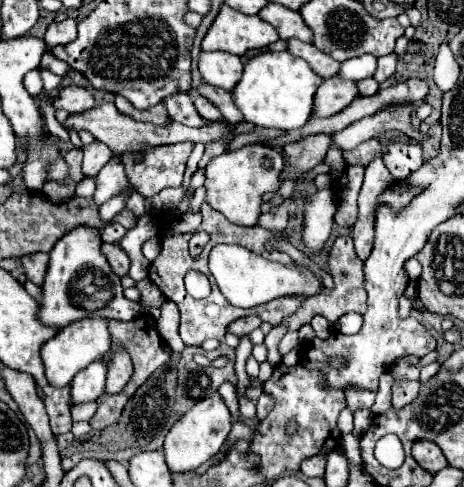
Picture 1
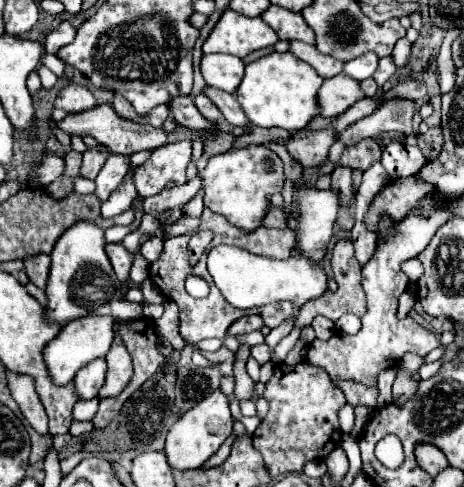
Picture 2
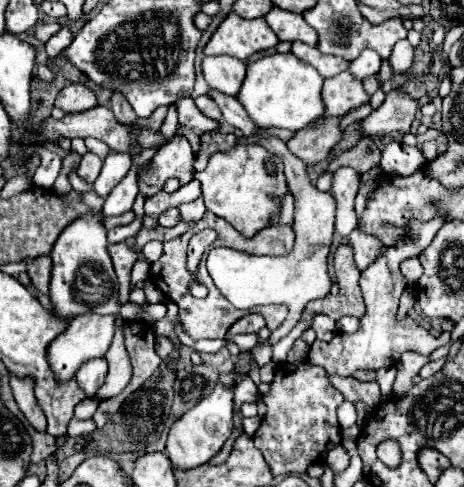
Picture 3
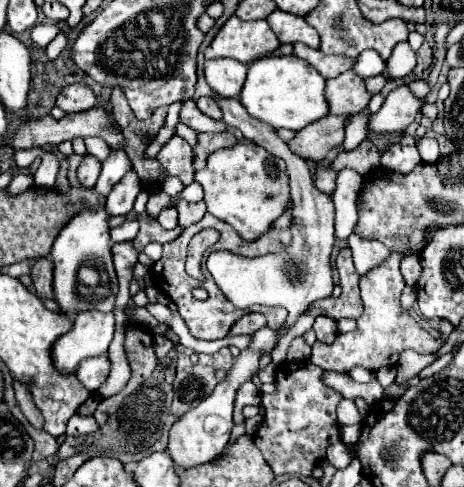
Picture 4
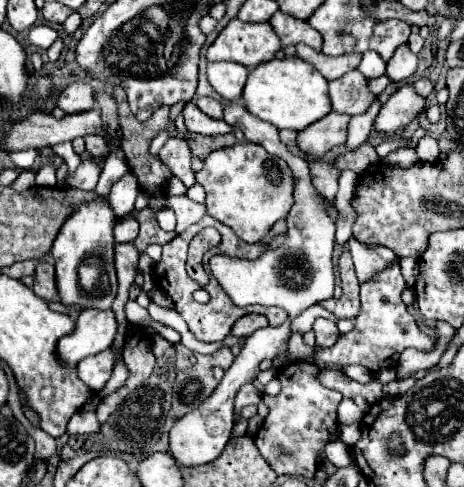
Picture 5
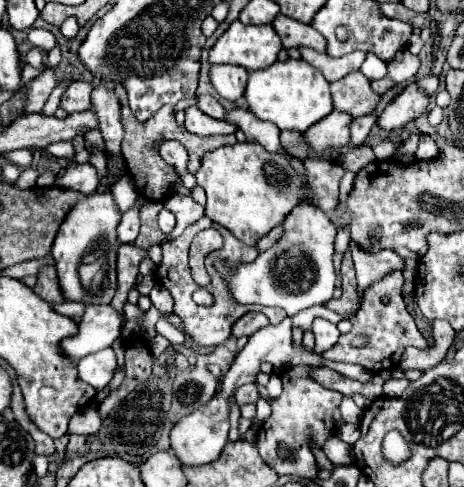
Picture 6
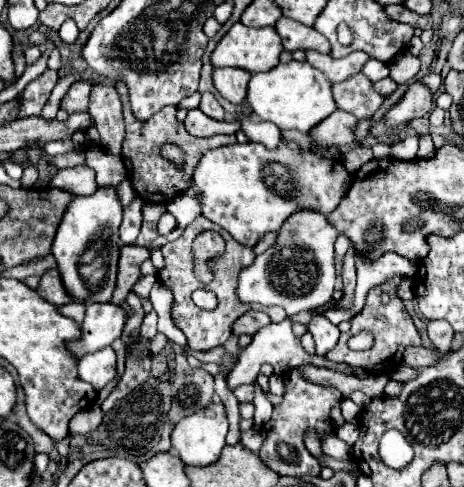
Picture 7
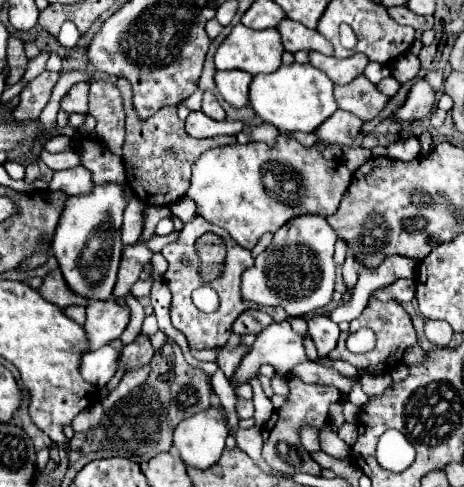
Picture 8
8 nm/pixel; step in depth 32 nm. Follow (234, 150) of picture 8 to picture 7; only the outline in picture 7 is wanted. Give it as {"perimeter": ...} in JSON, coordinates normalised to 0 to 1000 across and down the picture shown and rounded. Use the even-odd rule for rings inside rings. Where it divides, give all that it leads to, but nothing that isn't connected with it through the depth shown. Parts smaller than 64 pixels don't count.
{"perimeter":[[[509,292],[504,300],[448,308],[431,324],[414,361],[418,382],[405,386],[405,402],[422,402],[422,390],[435,394],[435,439],[491,472],[517,501],[543,509],[573,476],[599,472],[642,427],[711,439],[737,411],[746,361],[750,353],[728,329],[707,329],[672,312],[647,316],[638,296],[603,296],[582,312],[552,292]]]}

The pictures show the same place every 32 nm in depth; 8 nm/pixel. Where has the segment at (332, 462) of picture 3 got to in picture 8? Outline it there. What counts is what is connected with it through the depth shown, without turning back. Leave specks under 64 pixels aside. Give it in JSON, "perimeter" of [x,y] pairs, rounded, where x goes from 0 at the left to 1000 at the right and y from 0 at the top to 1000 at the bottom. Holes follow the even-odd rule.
{"perimeter":[[[716,875],[690,883],[690,920],[694,920],[694,928],[703,928],[720,940],[733,940],[733,945],[746,945],[754,936],[754,916],[728,899],[728,891]]]}

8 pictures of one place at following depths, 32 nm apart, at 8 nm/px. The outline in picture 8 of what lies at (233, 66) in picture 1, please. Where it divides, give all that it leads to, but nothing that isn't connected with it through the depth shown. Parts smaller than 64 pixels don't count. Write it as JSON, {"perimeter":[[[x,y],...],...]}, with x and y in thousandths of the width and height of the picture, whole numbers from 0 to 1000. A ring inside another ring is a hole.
{"perimeter":[[[466,144],[466,177],[470,189],[483,197],[483,205],[509,222],[522,222],[534,214],[534,177],[543,164],[543,152],[517,148],[517,144],[491,144],[470,148]]]}

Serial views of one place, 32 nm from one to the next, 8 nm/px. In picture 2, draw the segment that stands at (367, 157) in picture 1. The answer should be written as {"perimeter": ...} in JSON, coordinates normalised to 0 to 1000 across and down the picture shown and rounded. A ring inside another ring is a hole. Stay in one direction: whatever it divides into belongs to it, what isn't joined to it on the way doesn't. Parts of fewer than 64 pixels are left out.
{"perimeter":[[[780,287],[763,304],[741,308],[733,337],[750,341],[750,345],[789,349],[806,329],[819,329],[819,316],[823,316],[823,304],[815,300],[810,287]]]}

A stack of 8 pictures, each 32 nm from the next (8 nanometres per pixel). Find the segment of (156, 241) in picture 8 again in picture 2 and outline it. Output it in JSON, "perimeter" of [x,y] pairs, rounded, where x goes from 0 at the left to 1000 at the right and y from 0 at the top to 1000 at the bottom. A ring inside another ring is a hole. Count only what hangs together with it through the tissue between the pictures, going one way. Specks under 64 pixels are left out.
{"perimeter":[[[433,386],[425,400],[390,425],[394,444],[431,446],[440,429],[440,392]]]}

